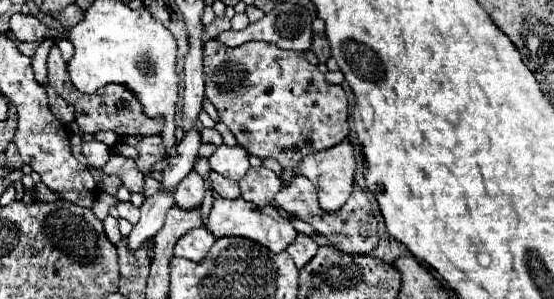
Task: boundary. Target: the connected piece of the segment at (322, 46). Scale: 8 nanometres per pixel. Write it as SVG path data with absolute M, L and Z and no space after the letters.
M314 17L314 41L312 41L312 51L316 53L320 63L326 63L330 59L330 43L324 35L324 21L320 17Z

